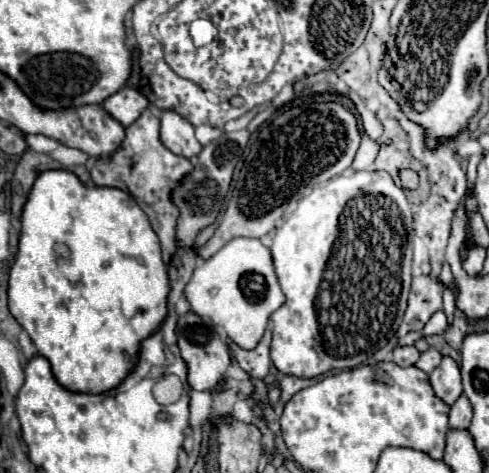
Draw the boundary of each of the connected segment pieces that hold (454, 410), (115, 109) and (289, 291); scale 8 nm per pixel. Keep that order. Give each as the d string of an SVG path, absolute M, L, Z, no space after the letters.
M461 396L451 406L451 412L449 412L449 428L451 430L467 430L469 424L471 424L471 418L473 418L473 410L471 410L469 398L467 396Z
M125 86L125 88L121 88L119 92L115 92L113 96L107 98L103 102L103 108L115 120L119 120L123 126L129 126L137 120L137 116L141 116L141 112L145 108L149 108L149 100L141 92Z
M351 166L325 182L309 182L275 212L283 213L283 226L273 238L273 264L285 294L285 304L271 314L271 360L279 374L315 378L329 370L347 370L371 360L395 336L411 286L409 202L387 172L354 171Z

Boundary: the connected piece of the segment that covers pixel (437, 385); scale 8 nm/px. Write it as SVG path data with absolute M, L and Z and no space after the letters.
M443 356L441 364L429 374L429 382L431 382L435 394L441 400L445 400L447 404L453 404L463 394L459 366L451 356Z

